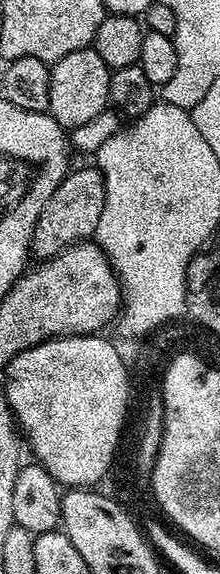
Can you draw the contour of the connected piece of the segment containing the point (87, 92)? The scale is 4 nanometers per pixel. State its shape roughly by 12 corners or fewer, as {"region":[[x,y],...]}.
{"region":[[91,46],[50,67],[63,129],[110,107],[111,69]]}

